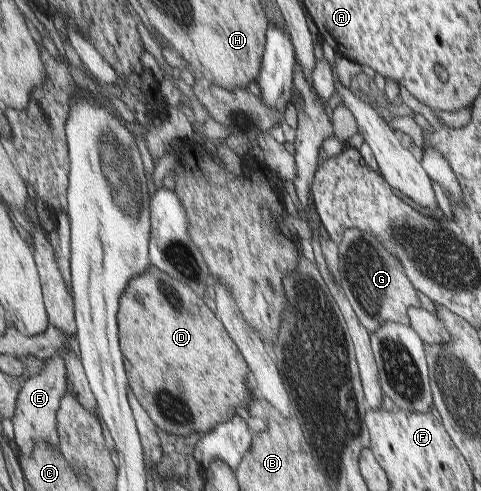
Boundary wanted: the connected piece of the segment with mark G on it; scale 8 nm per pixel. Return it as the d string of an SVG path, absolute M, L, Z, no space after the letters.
M359 229L344 230L339 254L341 286L360 324L366 328L374 328L385 321L409 325L406 310L419 307L419 293L412 287L400 262L392 258L373 235Z

